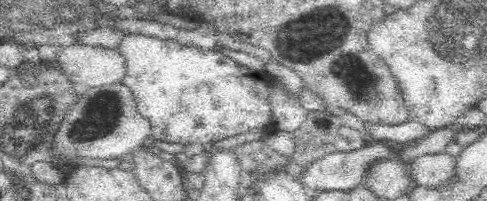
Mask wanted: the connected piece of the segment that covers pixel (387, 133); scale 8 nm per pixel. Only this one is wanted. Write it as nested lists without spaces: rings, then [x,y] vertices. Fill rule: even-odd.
[[[412,118],[408,121],[402,121],[400,124],[374,124],[364,121],[363,125],[365,132],[361,132],[359,129],[358,132],[371,136],[376,142],[409,144],[430,132],[429,128]]]

